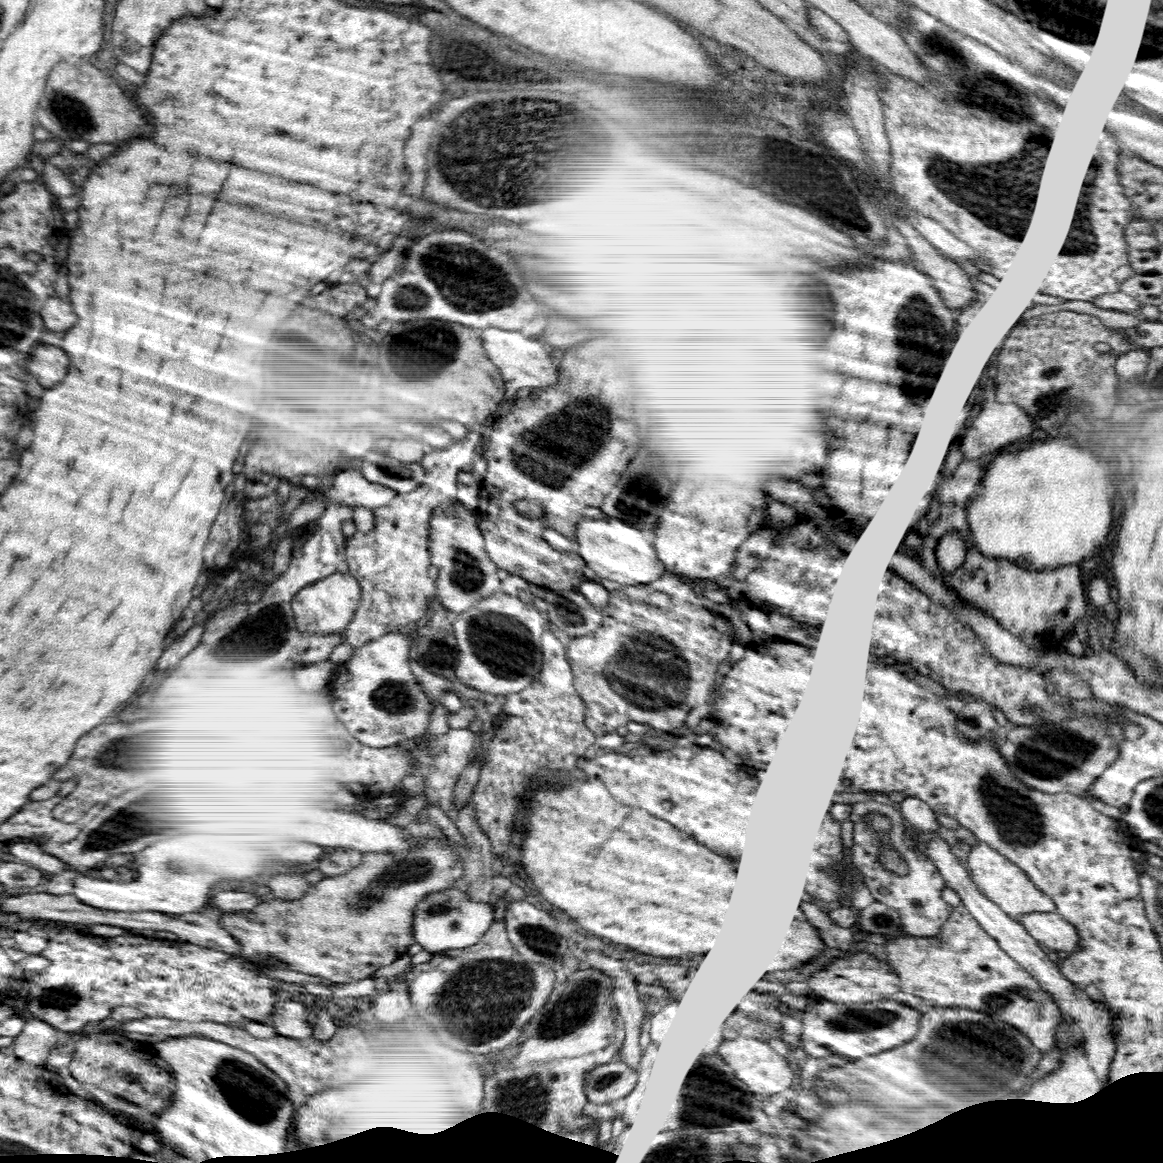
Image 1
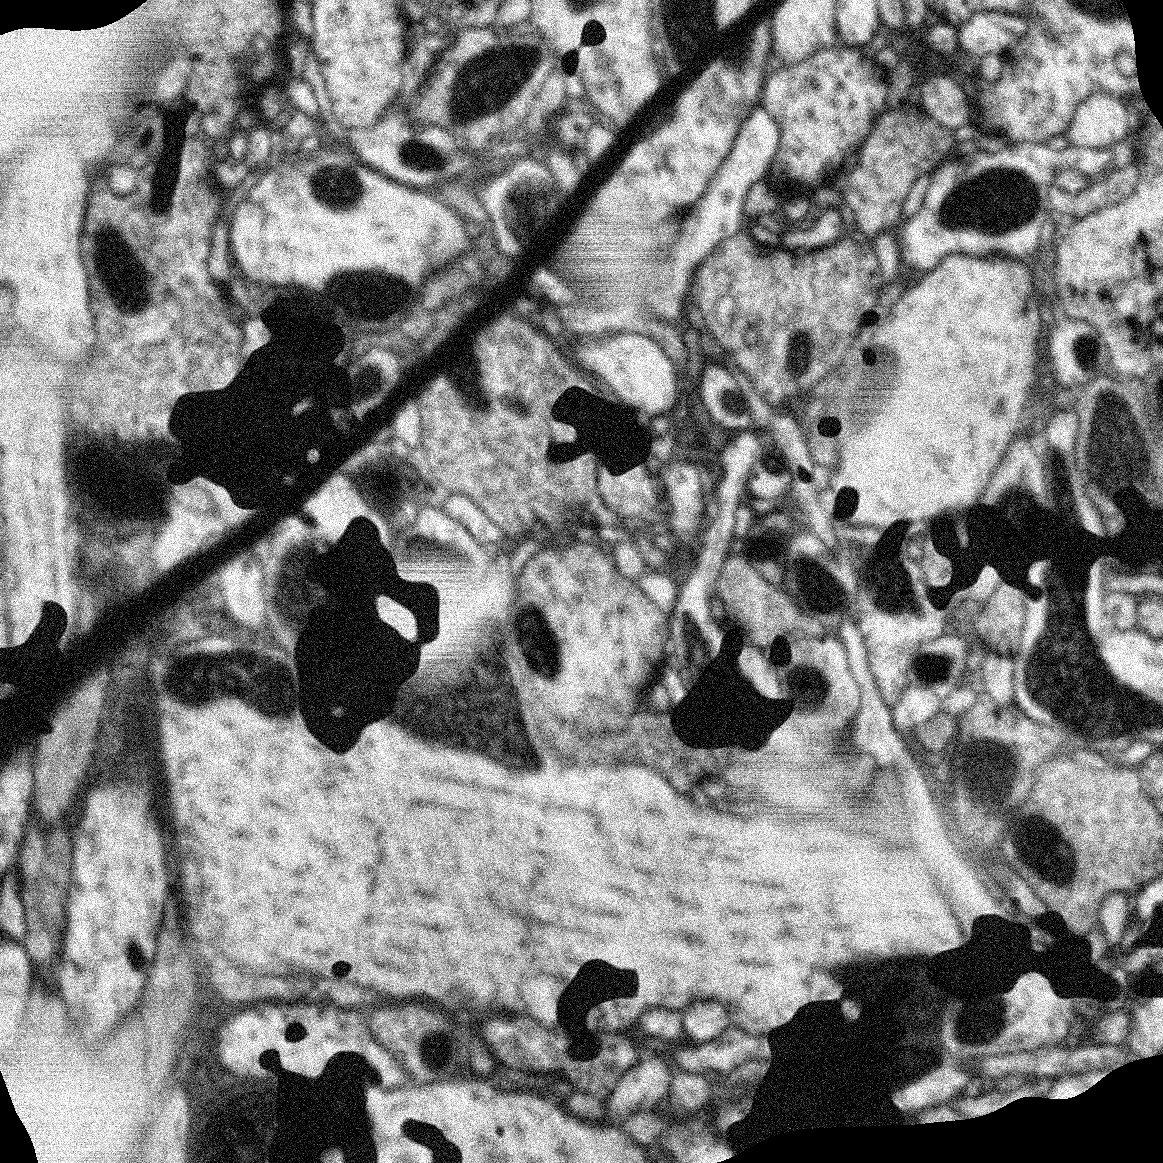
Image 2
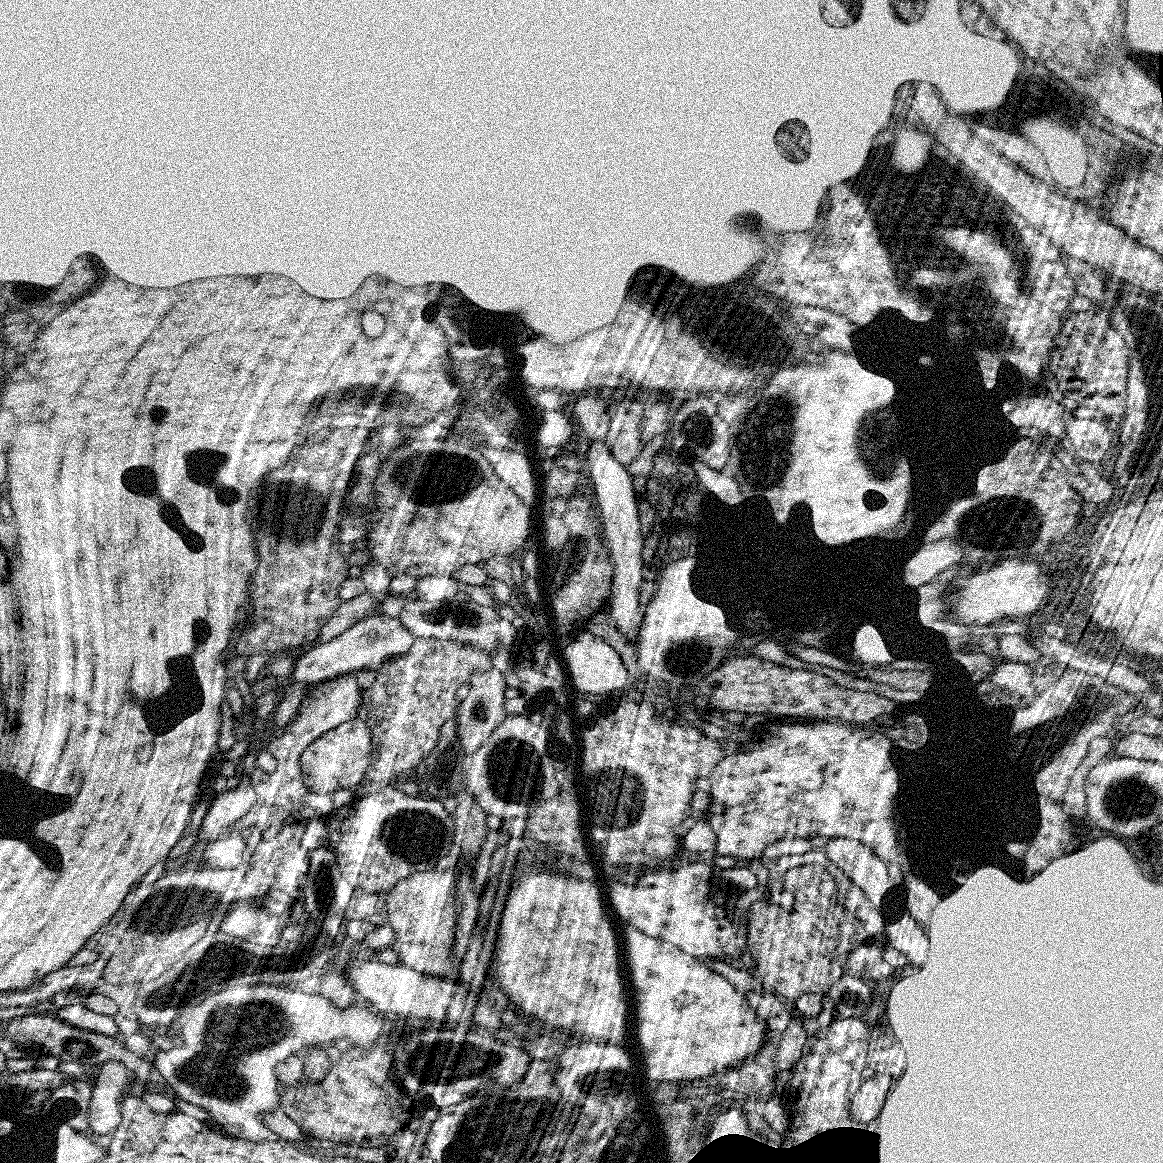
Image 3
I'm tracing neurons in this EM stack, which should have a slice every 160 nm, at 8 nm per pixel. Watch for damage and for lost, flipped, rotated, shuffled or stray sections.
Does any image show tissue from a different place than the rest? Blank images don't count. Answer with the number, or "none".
none

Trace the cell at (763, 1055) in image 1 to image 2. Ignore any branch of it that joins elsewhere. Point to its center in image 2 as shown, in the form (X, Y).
(1099, 120)

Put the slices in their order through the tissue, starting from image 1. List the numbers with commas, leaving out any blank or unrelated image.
1, 3, 2

